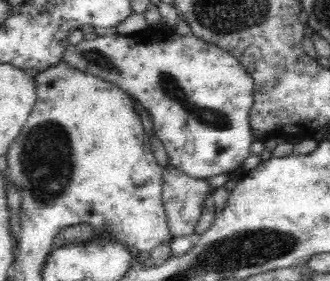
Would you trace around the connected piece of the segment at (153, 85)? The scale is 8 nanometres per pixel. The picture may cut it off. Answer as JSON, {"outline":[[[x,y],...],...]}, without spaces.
{"outline":[[[192,31],[188,36],[168,34],[168,36],[162,36],[162,38],[154,40],[154,42],[144,42],[144,40],[140,42],[140,38],[136,40],[134,36],[121,35],[120,33],[104,36],[98,35],[98,38],[94,38],[94,40],[83,39],[77,44],[66,45],[63,50],[62,60],[82,72],[92,73],[92,75],[100,77],[102,80],[112,81],[112,83],[122,88],[122,91],[126,91],[132,99],[140,102],[143,108],[152,115],[153,130],[168,153],[169,165],[175,167],[178,171],[184,172],[188,177],[207,180],[216,175],[230,173],[230,170],[240,170],[243,167],[244,161],[251,156],[251,147],[254,143],[253,128],[250,127],[250,110],[252,110],[254,105],[254,81],[252,80],[252,75],[246,71],[241,60],[238,60],[237,55],[192,34]]]}

